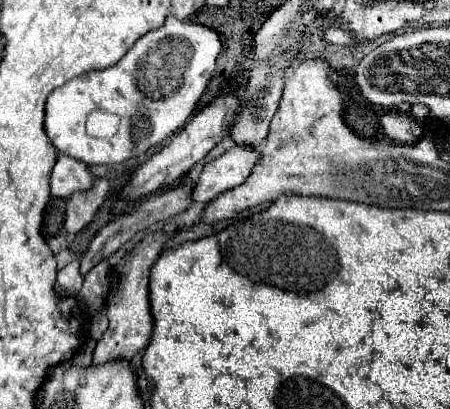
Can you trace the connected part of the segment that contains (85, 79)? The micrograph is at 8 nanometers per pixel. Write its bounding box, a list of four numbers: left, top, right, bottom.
[45,16,221,166]

